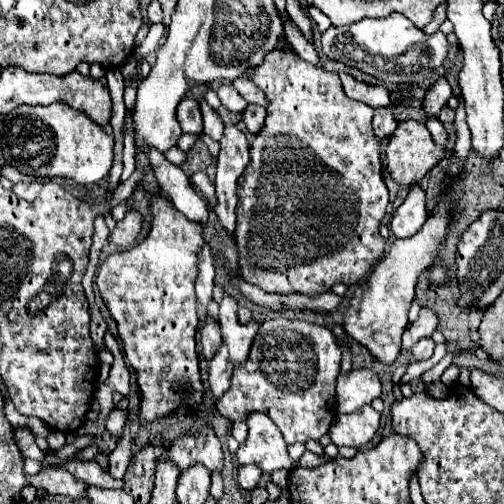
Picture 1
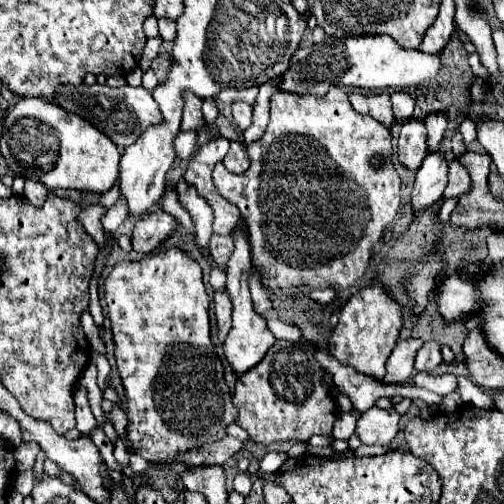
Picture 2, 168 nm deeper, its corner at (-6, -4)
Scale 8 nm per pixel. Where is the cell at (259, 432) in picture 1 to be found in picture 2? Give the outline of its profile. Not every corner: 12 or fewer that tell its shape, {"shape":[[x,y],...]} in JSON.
{"shape":[[247,471],[235,475],[233,487],[241,495],[249,495],[251,477]]}

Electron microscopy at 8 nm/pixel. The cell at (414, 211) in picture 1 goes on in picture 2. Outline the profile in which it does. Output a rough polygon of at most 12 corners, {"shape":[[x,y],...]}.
{"shape":[[427,155],[411,193],[413,219],[443,197],[447,161]]}

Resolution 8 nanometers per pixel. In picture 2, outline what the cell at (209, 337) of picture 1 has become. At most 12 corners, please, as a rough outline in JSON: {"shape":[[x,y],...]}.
{"shape":[[225,289],[215,291],[217,337],[231,329],[231,301]]}

